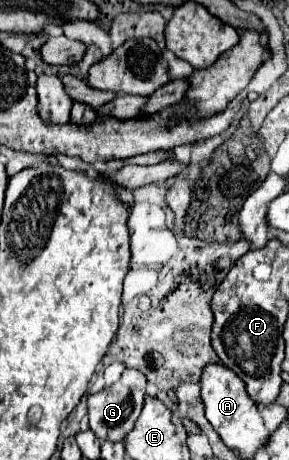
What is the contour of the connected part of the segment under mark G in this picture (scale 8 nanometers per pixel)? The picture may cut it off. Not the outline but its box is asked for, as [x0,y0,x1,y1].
[88,369,146,441]

